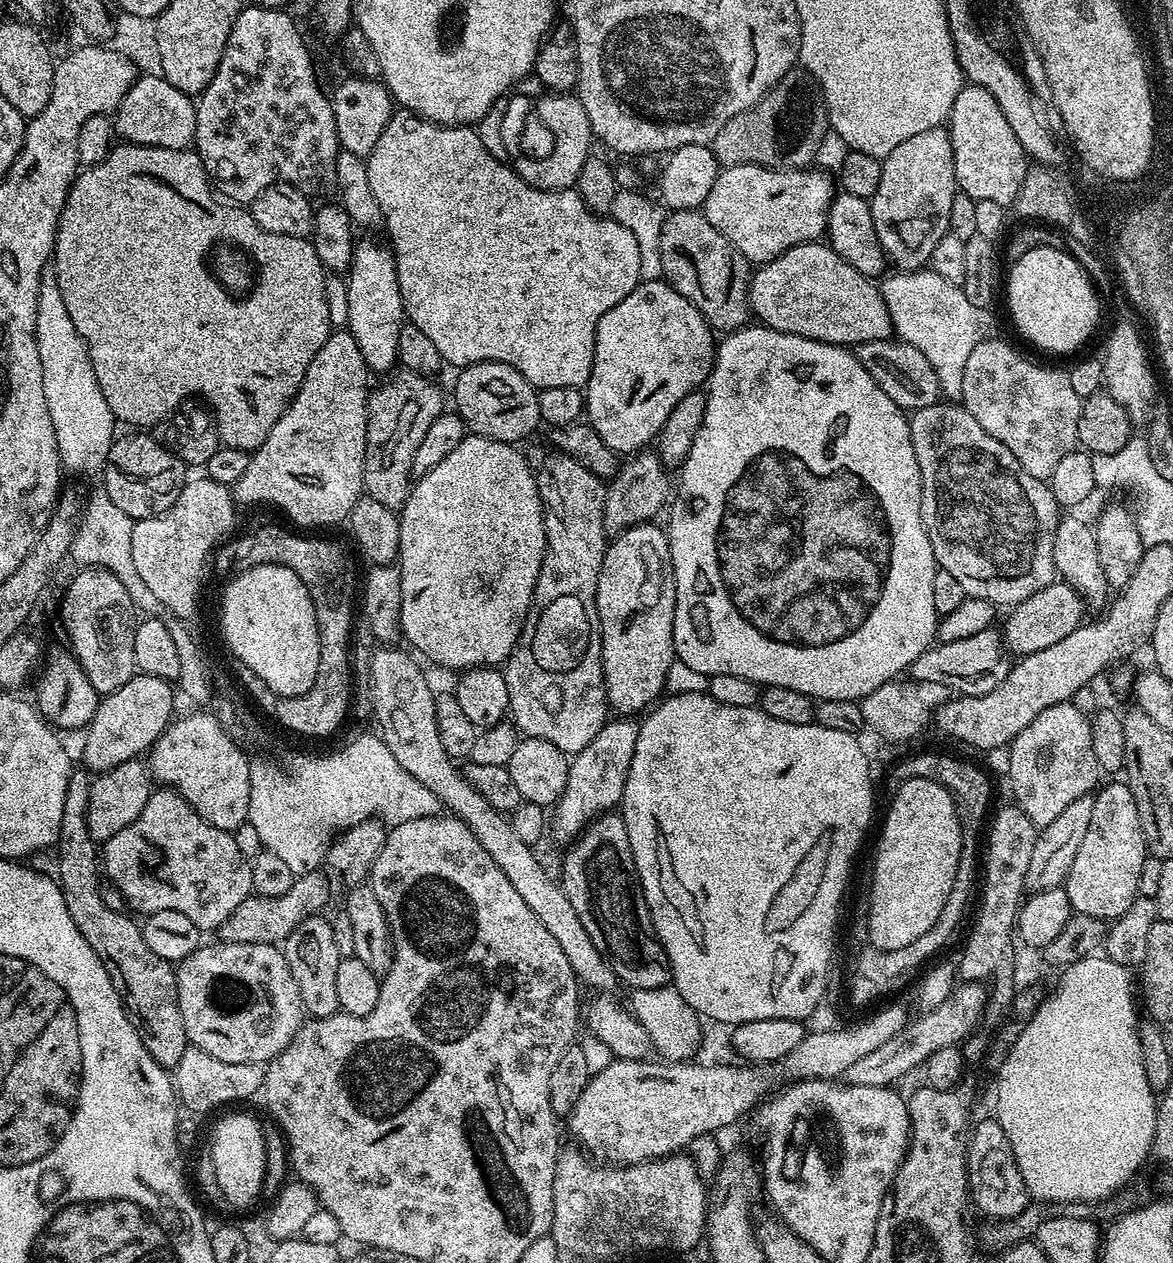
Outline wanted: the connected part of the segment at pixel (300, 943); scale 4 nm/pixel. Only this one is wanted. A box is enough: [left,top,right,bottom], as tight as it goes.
[282,914,342,1020]

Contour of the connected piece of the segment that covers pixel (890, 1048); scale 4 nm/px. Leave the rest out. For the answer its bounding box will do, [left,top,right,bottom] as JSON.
[843,983,989,1087]

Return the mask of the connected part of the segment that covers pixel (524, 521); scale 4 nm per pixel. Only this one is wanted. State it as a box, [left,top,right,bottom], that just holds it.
[398,435,546,670]

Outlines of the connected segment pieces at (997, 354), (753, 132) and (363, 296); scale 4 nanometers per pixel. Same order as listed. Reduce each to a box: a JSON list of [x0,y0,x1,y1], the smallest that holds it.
[[959,338,1082,482],[710,70,830,168],[346,240,406,374]]

